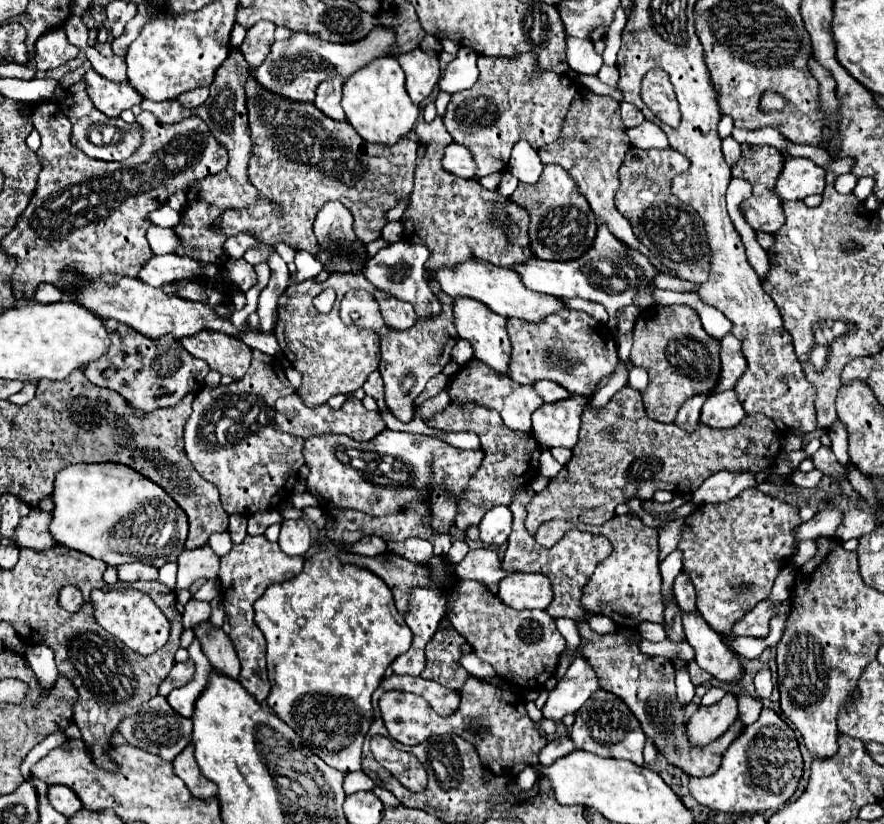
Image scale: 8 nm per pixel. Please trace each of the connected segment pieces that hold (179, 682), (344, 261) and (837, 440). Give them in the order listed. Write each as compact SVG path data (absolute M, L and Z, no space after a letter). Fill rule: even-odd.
M187 659L185 663L175 663L173 669L171 669L171 673L167 675L167 679L161 683L159 693L161 695L169 695L173 689L183 687L185 683L189 683L189 679L193 679L193 673L195 673L193 659Z
M329 201L323 205L323 209L317 213L313 223L313 233L317 237L317 243L321 251L315 255L317 261L323 263L323 269L329 273L361 273L361 267L365 267L365 259L369 259L365 243L361 243L353 231L353 217L349 209L345 209L343 203Z
M837 421L833 425L833 429L829 429L829 437L831 437L831 449L835 451L835 457L841 465L845 465L849 461L849 455L847 455L847 431L845 427Z

